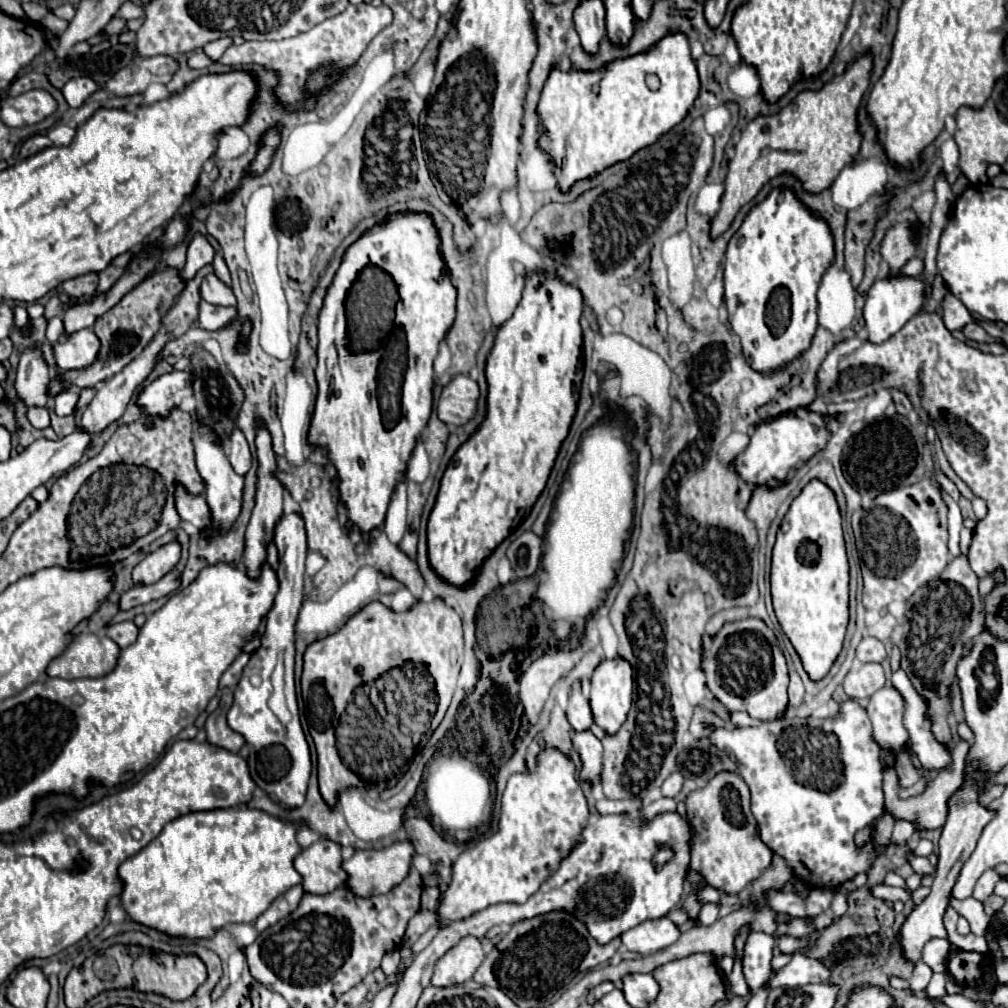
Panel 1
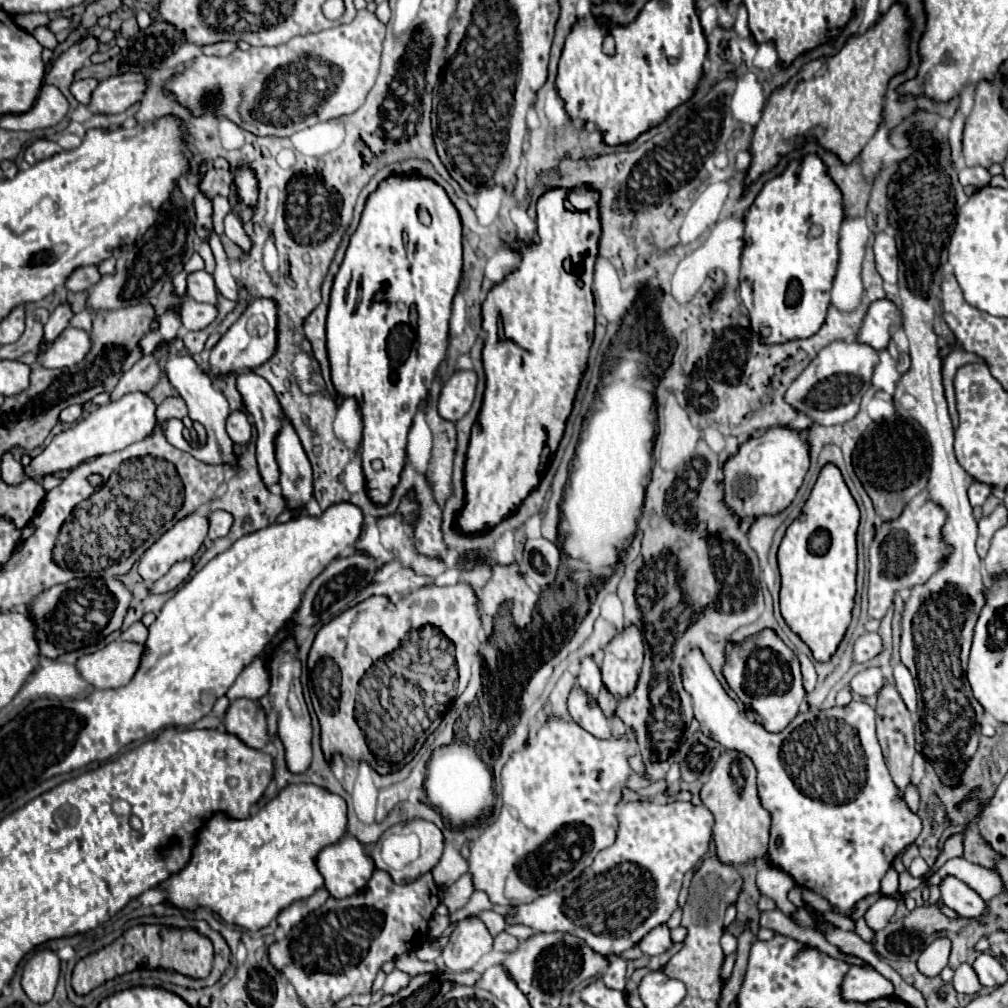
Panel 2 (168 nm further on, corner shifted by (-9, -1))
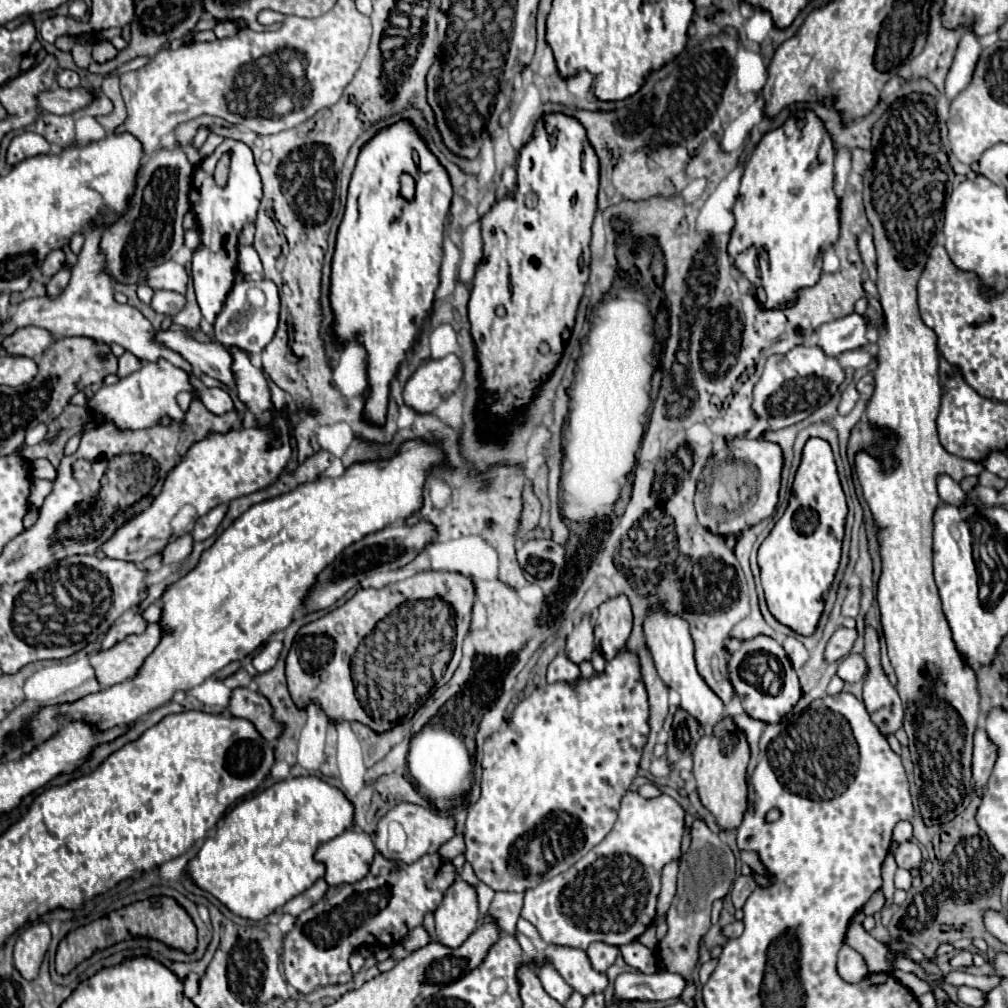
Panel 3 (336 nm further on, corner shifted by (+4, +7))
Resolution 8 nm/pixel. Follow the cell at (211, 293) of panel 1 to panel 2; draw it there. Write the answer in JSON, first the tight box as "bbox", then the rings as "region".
{"bbox":[186,270,216,304],"region":[[[196,270],[192,274],[188,274],[188,286],[186,286],[186,294],[190,298],[194,298],[196,302],[208,302],[208,304],[216,304],[216,286],[214,286],[214,278],[206,272],[206,270]]]}

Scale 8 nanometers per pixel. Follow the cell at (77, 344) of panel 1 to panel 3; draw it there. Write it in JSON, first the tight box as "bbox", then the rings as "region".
{"bbox":[3,326,55,358],"region":[[[27,326],[11,334],[3,340],[3,348],[13,356],[25,356],[25,358],[39,358],[51,344],[55,342],[53,334],[49,330],[41,330],[37,326]]]}

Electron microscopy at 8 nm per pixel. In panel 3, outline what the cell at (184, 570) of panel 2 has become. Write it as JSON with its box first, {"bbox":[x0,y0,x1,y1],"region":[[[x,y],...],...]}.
{"bbox":[163,534,193,564],"region":[[[183,534],[179,538],[175,538],[173,542],[167,544],[167,548],[163,550],[163,564],[175,564],[181,562],[183,558],[187,558],[191,554],[193,548],[193,538],[191,534]]]}

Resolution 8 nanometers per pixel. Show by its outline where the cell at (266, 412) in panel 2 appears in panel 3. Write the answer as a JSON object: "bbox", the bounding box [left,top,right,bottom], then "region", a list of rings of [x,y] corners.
{"bbox":[157,330,233,390],"region":[[[159,330],[157,340],[179,352],[195,370],[205,372],[233,390],[233,358],[229,358],[229,350],[225,346],[215,342],[201,344],[181,330]]]}

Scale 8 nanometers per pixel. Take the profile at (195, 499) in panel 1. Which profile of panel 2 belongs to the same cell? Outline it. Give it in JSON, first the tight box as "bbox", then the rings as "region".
{"bbox":[208,510,232,540],"region":[[[214,510],[210,514],[210,530],[208,530],[208,538],[210,540],[216,540],[216,538],[222,538],[228,534],[230,526],[232,526],[232,514],[226,512],[226,510]]]}

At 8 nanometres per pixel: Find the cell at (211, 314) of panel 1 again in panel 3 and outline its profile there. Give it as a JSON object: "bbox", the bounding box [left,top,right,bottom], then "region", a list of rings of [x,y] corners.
{"bbox":[151,290,185,316],"region":[[[159,290],[155,292],[153,300],[151,300],[151,308],[155,312],[161,312],[165,316],[175,316],[177,312],[181,312],[185,308],[185,296],[183,294],[173,294],[169,290]]]}

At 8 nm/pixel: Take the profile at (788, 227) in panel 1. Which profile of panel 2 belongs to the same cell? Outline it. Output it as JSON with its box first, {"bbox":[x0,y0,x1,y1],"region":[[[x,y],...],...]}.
{"bbox":[740,154,842,344],"region":[[[808,154],[804,160],[790,162],[780,176],[762,186],[754,204],[746,212],[740,270],[740,298],[748,308],[752,328],[762,336],[762,342],[778,344],[794,338],[808,338],[820,330],[830,306],[830,288],[838,268],[838,236],[842,218],[842,192],[830,178],[828,168],[818,154]]]}

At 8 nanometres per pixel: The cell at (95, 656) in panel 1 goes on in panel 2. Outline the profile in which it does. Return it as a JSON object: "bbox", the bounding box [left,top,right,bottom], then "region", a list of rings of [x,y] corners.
{"bbox":[76,640,144,688],"region":[[[116,640],[94,654],[82,656],[76,668],[94,688],[120,688],[134,678],[144,650],[142,644]]]}

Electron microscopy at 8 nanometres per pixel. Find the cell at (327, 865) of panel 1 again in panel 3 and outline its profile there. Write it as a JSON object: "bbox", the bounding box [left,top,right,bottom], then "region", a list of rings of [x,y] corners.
{"bbox":[315,828,375,886],"region":[[[349,828],[337,838],[323,842],[315,852],[315,860],[325,864],[325,882],[337,886],[361,880],[369,872],[373,854],[375,846],[371,836]]]}

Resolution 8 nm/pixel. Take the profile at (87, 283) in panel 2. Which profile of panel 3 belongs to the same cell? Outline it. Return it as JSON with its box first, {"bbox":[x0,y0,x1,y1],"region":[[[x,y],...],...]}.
{"bbox":[41,250,65,276],"region":[[[53,250],[53,252],[45,258],[45,262],[43,262],[43,266],[41,266],[41,272],[43,272],[45,276],[53,276],[53,274],[57,274],[57,270],[61,270],[63,264],[65,264],[65,252],[63,252],[63,250]]]}

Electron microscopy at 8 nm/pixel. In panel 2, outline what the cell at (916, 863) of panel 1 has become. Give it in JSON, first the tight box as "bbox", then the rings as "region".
{"bbox":[940,876,988,918],"region":[[[952,876],[944,878],[940,884],[940,890],[942,890],[942,902],[954,912],[958,912],[960,916],[964,918],[988,916],[986,902],[958,878],[952,878]]]}

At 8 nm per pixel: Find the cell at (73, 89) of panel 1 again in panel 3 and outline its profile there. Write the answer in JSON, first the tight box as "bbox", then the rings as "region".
{"bbox":[57,70,79,88],"region":[[[61,70],[57,74],[57,82],[61,88],[77,88],[79,86],[79,74],[73,70]]]}

